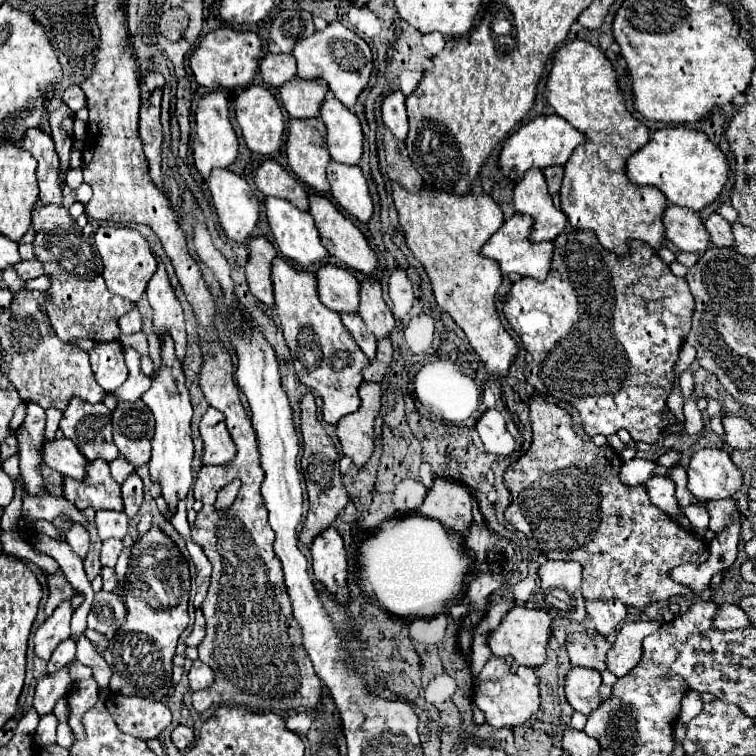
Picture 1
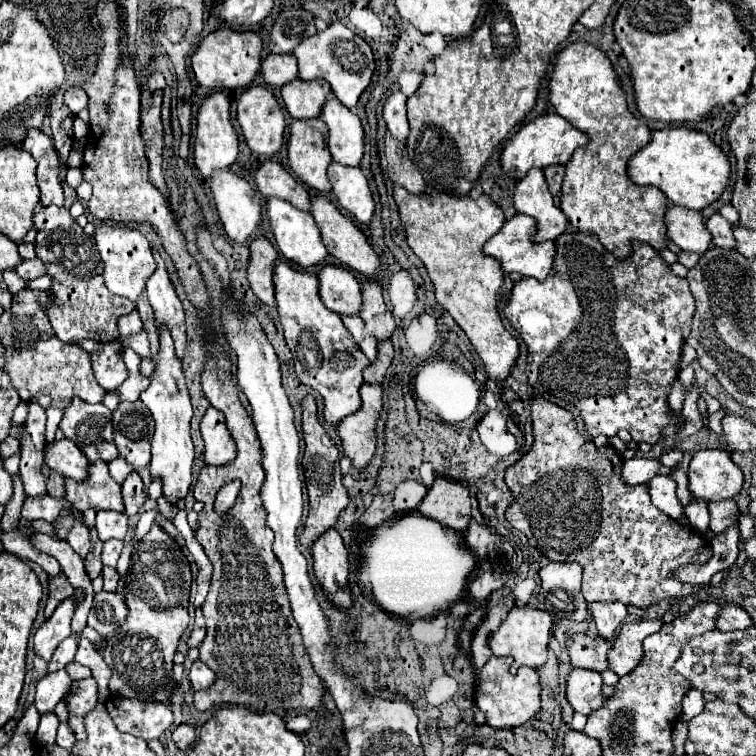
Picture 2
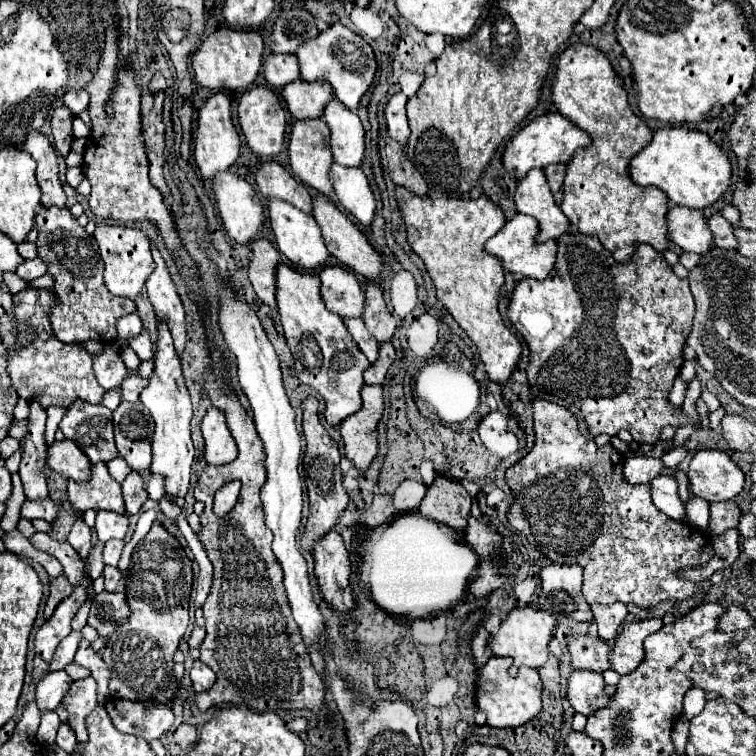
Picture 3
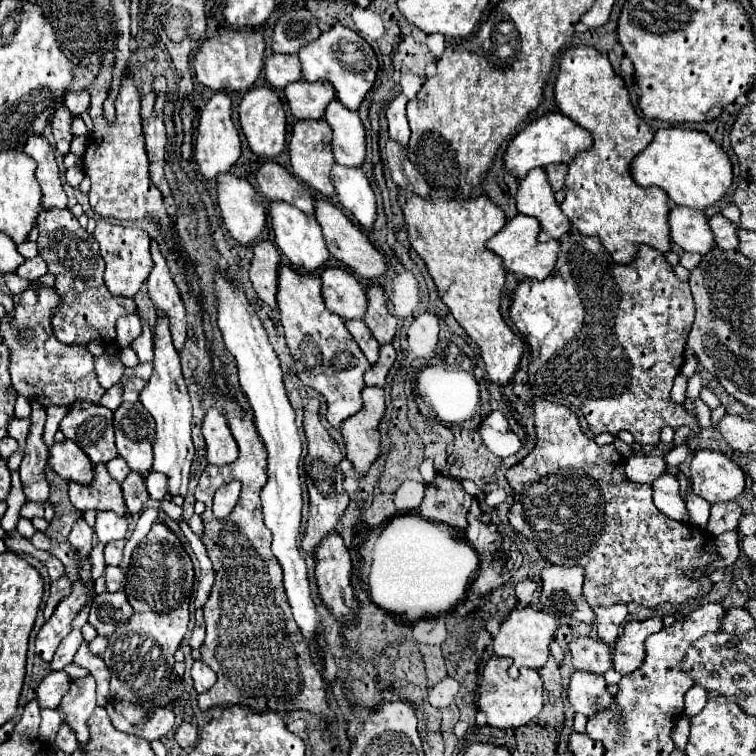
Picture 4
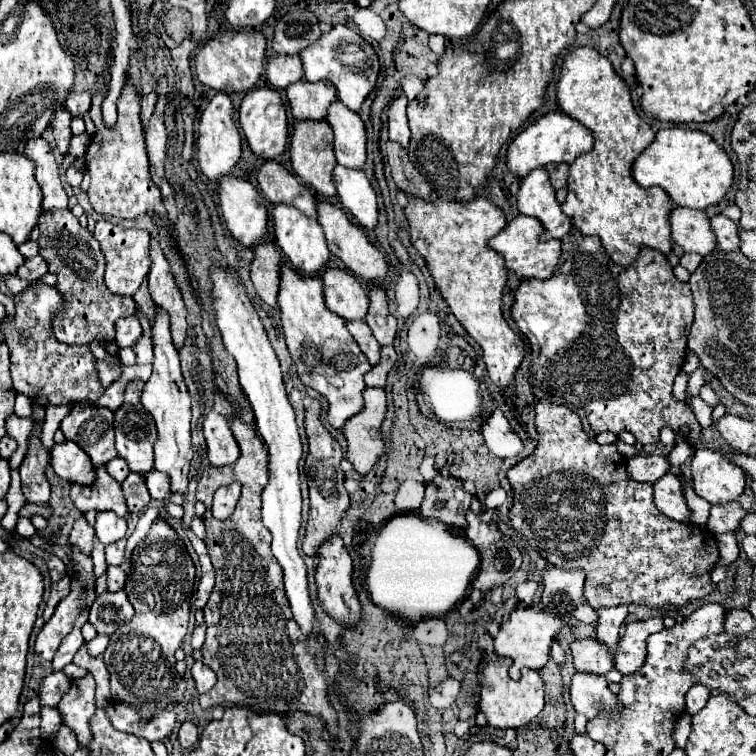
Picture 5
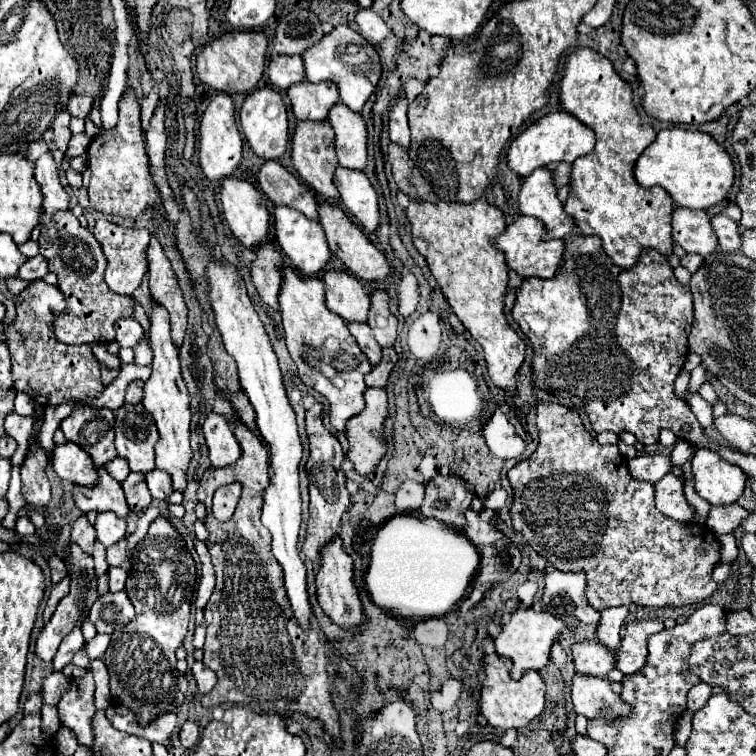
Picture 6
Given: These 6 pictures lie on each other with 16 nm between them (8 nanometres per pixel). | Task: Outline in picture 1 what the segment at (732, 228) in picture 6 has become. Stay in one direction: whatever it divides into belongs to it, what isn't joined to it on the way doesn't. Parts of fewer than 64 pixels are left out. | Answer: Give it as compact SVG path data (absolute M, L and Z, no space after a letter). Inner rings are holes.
M712 214L706 220L706 230L710 232L712 244L720 248L732 248L732 226L720 214Z

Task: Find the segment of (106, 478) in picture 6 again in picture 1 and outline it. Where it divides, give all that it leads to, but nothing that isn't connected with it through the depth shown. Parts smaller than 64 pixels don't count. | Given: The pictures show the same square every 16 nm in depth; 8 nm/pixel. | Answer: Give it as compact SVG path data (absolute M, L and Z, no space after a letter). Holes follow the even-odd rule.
M94 460L88 464L86 480L64 478L64 498L78 510L124 510L120 484L112 480L108 462Z

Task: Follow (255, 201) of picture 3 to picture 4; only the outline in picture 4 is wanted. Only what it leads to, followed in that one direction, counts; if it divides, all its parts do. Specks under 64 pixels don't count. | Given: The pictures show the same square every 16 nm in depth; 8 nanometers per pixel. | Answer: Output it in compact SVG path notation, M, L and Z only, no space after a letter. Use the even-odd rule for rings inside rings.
M234 174L218 176L216 194L218 194L218 208L222 212L222 218L224 218L224 224L230 232L230 236L244 246L252 246L252 244L260 242L262 234L266 230L266 200L254 190L254 186Z

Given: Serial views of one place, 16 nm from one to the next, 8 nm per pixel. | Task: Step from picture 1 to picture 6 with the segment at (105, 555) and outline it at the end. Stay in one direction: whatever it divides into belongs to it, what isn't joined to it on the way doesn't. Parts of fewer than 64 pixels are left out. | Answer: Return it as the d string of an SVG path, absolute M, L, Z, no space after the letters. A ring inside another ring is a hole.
M120 540L120 544L114 544L112 548L106 550L106 560L110 566L122 566L126 560L128 560L128 554L126 554L126 540Z

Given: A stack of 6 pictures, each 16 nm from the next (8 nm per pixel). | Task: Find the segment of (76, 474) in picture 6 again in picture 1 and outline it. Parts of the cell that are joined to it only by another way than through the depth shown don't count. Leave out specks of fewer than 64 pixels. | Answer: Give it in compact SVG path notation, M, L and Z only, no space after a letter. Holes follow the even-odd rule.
M68 438L44 442L44 462L62 476L70 476L74 480L82 480L86 476L88 460Z

